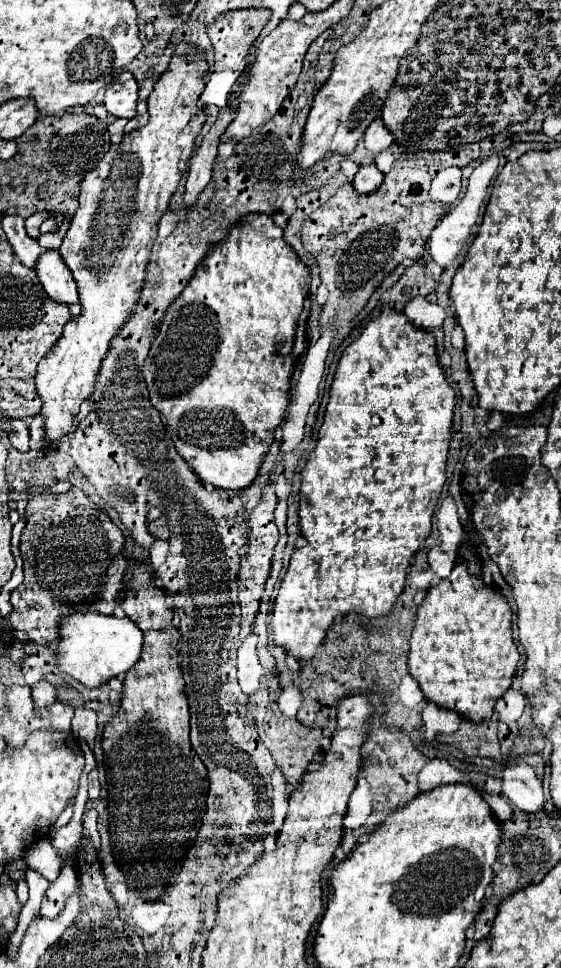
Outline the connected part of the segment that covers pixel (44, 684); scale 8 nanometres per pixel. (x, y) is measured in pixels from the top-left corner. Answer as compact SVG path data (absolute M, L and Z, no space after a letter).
M41 679L35 685L31 685L31 693L33 693L33 701L35 701L37 707L47 707L47 705L51 705L51 703L57 701L57 697L55 697L55 685L51 685L45 679Z

